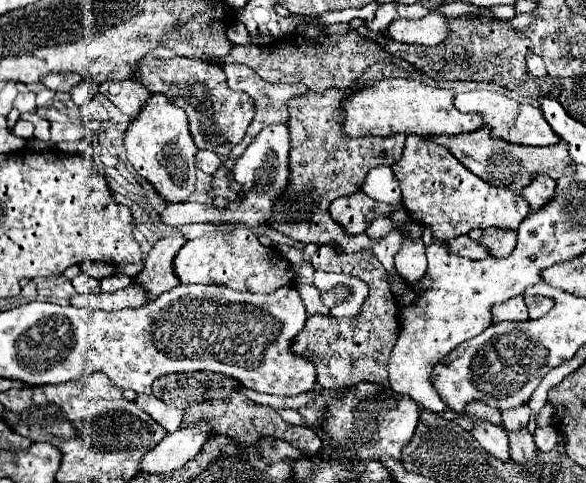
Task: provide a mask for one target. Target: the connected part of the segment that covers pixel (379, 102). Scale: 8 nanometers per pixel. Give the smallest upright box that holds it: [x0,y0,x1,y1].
[343,79,483,137]

